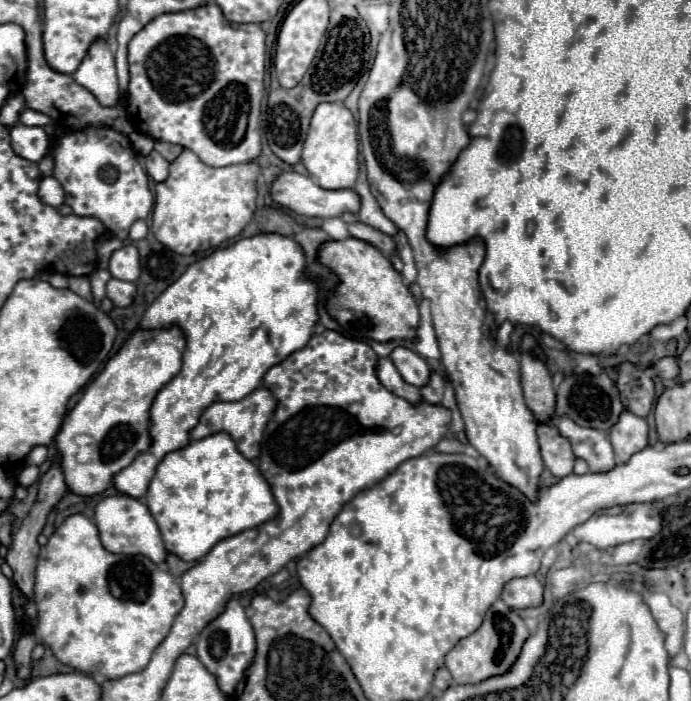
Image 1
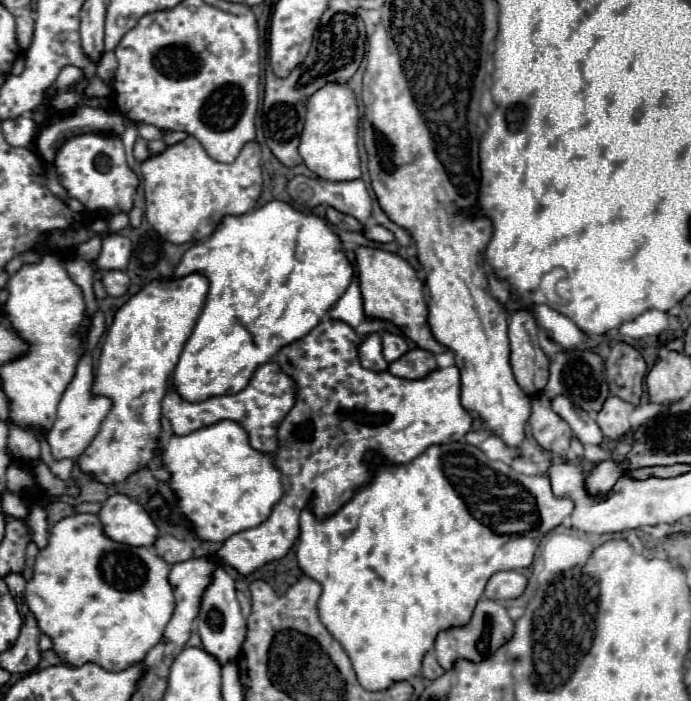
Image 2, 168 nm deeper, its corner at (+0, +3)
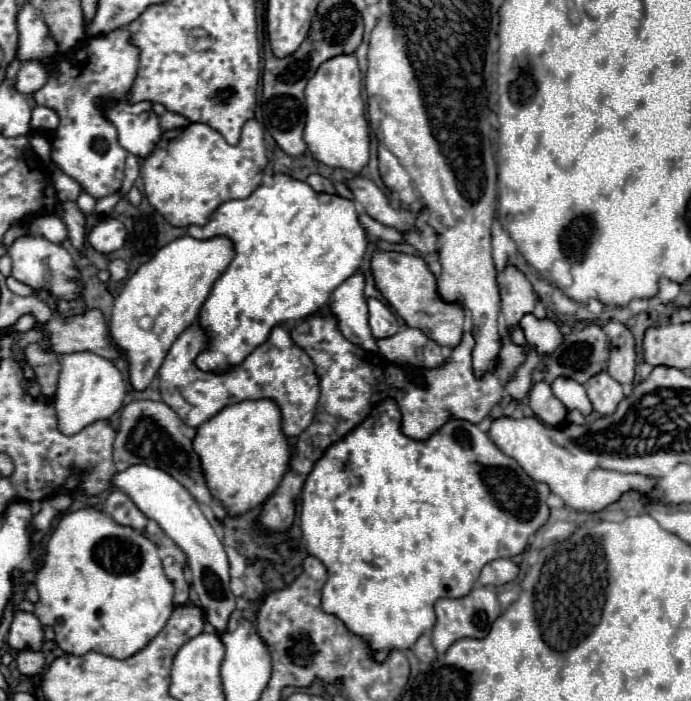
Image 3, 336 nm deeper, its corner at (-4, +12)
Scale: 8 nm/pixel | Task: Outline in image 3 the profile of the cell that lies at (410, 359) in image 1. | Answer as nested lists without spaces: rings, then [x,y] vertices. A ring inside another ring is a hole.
[[[366,298],[368,304],[368,326],[376,338],[388,338],[398,332],[398,320],[386,304],[376,298]]]

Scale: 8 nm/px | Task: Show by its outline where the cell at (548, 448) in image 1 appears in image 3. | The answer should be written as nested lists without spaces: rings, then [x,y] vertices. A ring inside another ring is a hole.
[[[536,382],[530,390],[530,408],[534,410],[534,414],[548,426],[560,426],[566,422],[566,414],[568,410],[564,408],[564,404],[552,394],[550,384],[548,382]]]

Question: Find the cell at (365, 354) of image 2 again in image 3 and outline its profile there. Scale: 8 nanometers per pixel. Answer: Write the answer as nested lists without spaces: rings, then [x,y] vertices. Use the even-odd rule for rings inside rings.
[[[358,270],[350,278],[346,278],[330,296],[328,308],[332,316],[338,320],[338,330],[346,340],[352,344],[368,350],[378,352],[376,340],[368,326],[368,308],[364,298],[364,272]]]

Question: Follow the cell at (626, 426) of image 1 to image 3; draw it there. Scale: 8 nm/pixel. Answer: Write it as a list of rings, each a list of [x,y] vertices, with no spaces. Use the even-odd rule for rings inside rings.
[[[600,372],[598,376],[592,376],[586,382],[586,392],[592,402],[592,408],[598,414],[612,414],[618,406],[618,402],[624,398],[622,386],[608,376],[608,372]]]

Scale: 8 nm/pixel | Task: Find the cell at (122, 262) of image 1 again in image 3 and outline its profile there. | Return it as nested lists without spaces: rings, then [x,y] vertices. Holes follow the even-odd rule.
[[[100,218],[88,232],[88,242],[98,252],[114,252],[122,248],[126,240],[126,228],[116,218]]]

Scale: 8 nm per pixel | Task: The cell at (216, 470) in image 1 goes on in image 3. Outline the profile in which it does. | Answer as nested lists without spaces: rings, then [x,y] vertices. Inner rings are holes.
[[[268,398],[242,400],[220,410],[214,418],[210,418],[198,428],[194,438],[194,450],[200,456],[202,470],[206,474],[206,482],[212,496],[226,506],[230,516],[238,516],[262,504],[278,488],[290,462],[290,444],[288,444],[288,436],[282,432],[280,408],[274,400],[268,400]]]

